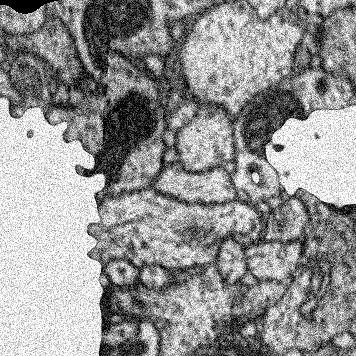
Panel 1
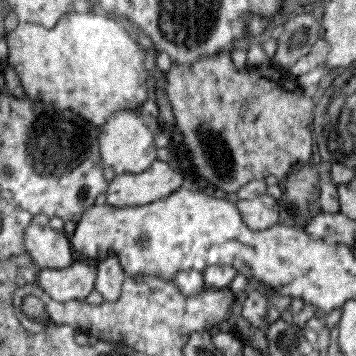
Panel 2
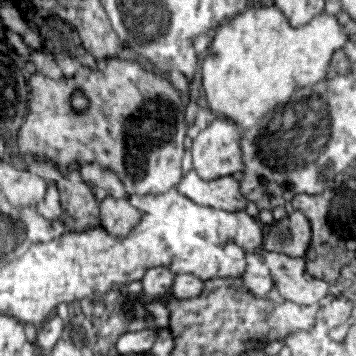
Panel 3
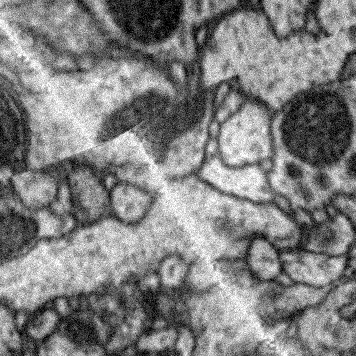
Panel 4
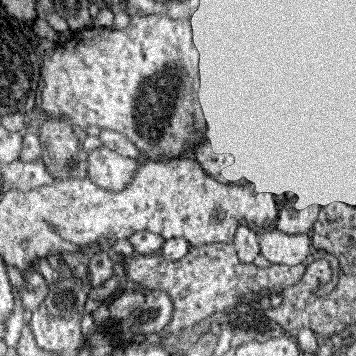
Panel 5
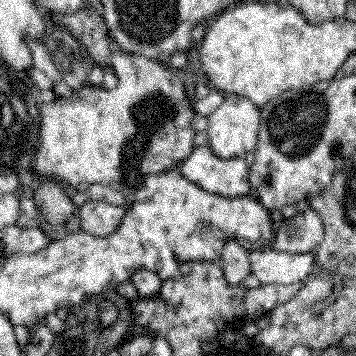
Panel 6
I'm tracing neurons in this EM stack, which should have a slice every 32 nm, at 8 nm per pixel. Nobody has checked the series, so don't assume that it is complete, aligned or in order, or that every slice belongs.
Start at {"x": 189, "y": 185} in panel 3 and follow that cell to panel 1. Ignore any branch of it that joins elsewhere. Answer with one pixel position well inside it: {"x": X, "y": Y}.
{"x": 205, "y": 187}

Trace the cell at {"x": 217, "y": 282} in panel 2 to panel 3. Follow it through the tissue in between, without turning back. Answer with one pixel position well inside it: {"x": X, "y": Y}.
{"x": 157, "y": 281}

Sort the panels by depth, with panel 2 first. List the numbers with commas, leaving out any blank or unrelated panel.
2, 5, 6, 1, 4, 3

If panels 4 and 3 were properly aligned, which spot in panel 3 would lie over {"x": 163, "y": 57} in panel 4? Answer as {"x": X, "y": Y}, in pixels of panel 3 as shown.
{"x": 161, "y": 62}

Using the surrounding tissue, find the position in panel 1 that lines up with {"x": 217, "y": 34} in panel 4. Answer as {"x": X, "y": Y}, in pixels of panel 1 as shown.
{"x": 200, "y": 30}

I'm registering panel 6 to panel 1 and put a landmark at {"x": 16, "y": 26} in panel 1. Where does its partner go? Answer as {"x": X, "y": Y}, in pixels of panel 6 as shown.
{"x": 56, "y": 3}

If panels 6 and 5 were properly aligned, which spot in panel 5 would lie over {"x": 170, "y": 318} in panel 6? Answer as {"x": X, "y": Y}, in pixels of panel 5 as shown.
{"x": 172, "y": 271}

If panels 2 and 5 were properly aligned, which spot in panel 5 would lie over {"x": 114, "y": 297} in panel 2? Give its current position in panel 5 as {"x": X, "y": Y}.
{"x": 242, "y": 261}

